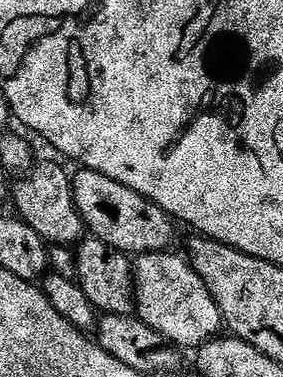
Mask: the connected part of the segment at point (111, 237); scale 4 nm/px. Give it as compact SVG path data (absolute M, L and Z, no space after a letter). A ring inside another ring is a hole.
M76 169L71 178L71 197L83 217L83 225L94 237L115 250L128 256L157 254L168 249L176 227L171 215L159 206L154 206L148 198L143 198L133 188L109 180L109 176L92 170Z

